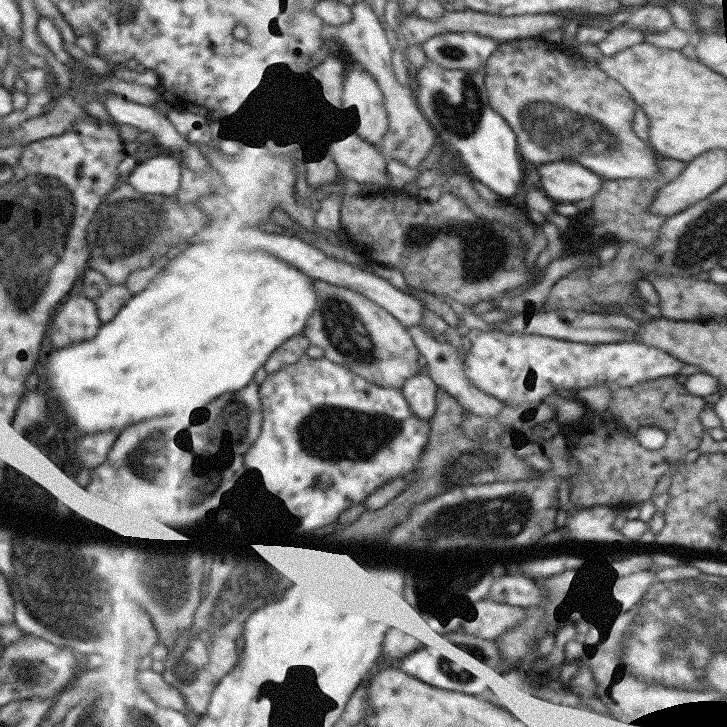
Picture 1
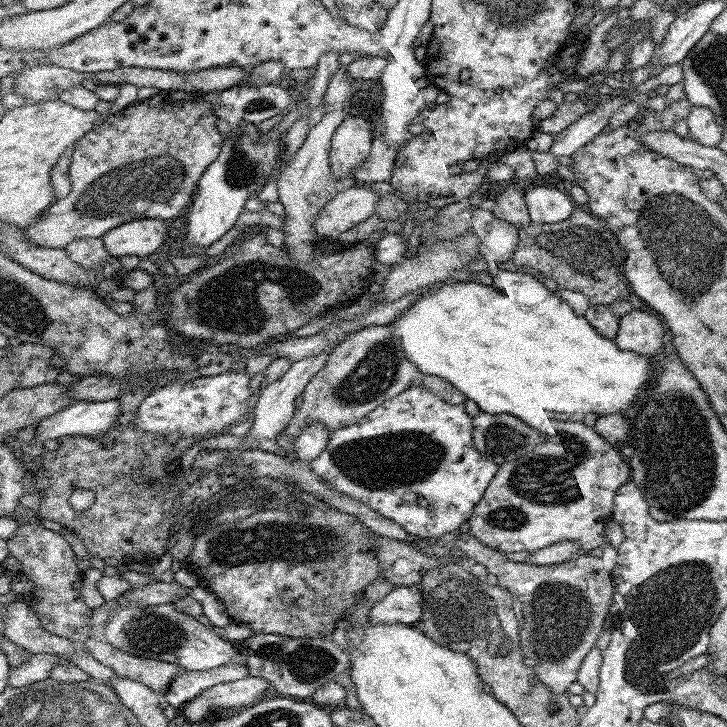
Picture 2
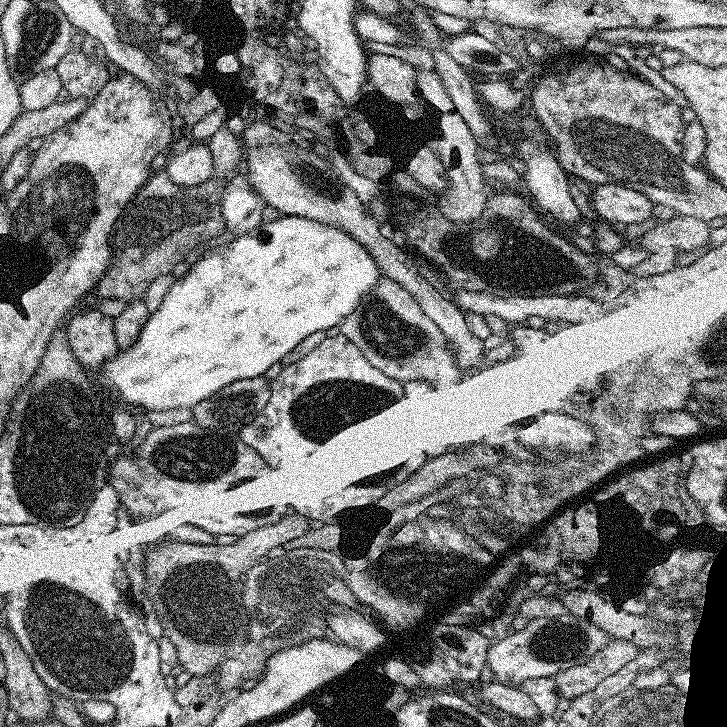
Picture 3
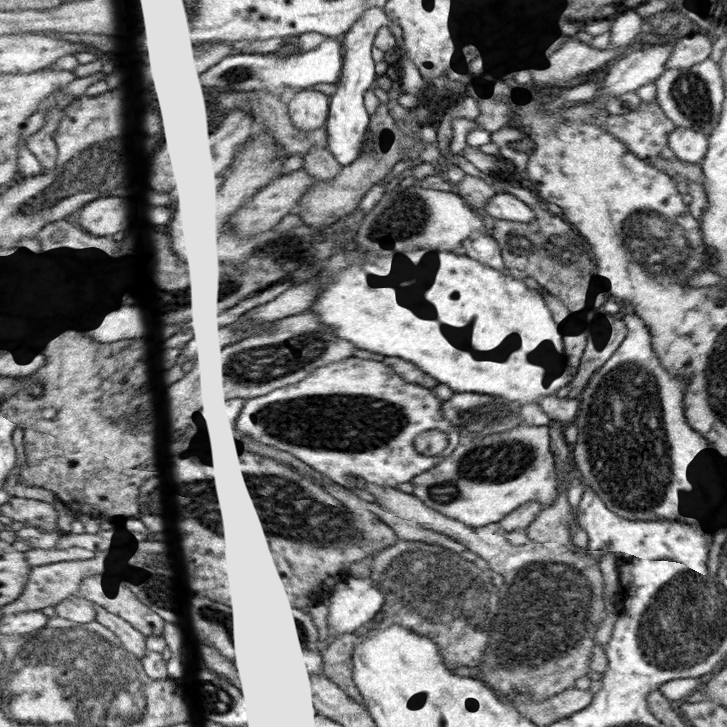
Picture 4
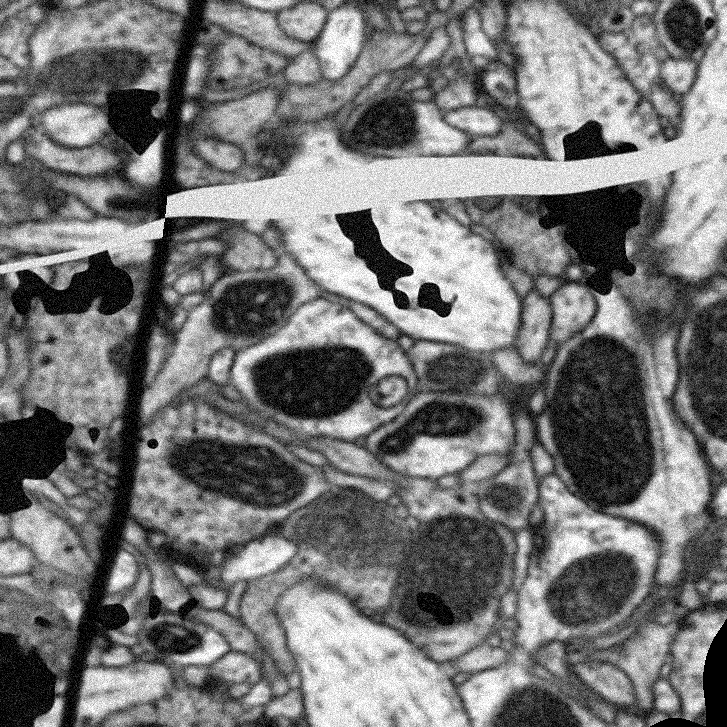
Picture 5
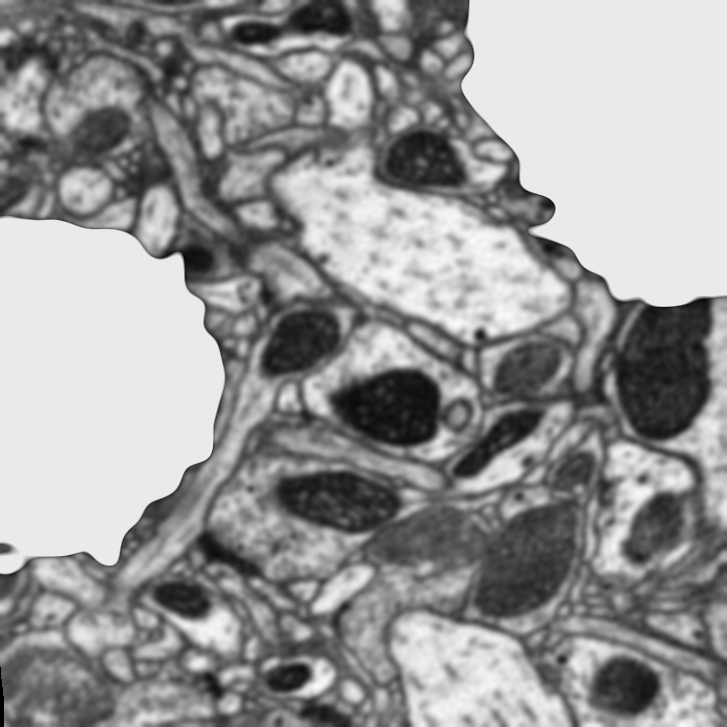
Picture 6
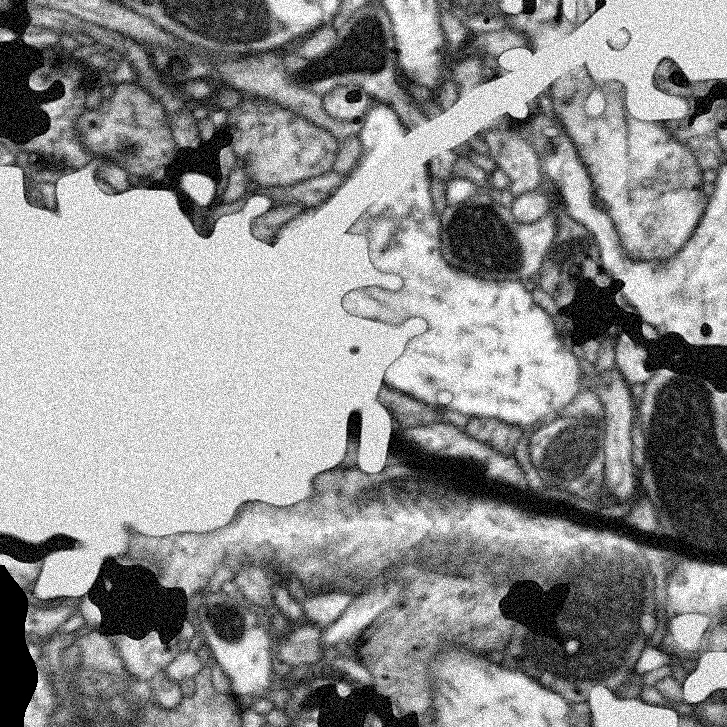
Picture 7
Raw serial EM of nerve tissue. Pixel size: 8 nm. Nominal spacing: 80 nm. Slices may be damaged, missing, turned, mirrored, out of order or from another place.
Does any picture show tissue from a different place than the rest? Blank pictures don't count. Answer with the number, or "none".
none

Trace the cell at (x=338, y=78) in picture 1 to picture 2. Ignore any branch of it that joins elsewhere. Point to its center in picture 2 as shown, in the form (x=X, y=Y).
(x=378, y=168)

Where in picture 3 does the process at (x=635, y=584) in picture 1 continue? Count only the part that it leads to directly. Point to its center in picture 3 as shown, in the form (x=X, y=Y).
(x=574, y=720)

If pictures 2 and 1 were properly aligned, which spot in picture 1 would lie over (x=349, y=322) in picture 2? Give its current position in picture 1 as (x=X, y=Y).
(x=369, y=281)

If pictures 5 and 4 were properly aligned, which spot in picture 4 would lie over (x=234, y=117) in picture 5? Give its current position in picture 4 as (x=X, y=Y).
(x=241, y=217)

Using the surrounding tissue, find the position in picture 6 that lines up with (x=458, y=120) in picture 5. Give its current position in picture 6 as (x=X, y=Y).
(x=486, y=153)

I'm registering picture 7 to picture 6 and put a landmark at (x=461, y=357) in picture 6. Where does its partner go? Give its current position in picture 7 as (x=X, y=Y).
(x=510, y=440)

